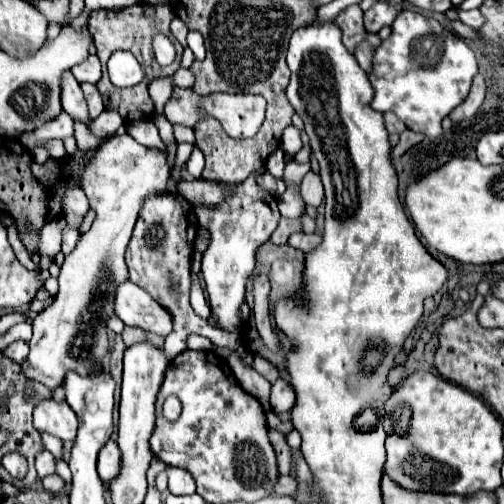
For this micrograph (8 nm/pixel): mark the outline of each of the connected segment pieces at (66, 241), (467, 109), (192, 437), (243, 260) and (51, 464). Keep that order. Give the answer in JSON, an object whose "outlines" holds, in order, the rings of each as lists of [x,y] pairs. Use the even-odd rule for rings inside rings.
{"outlines":[[[[67,227],[67,229],[65,229],[65,235],[63,235],[63,249],[61,249],[61,251],[63,251],[63,255],[67,255],[67,253],[71,253],[71,249],[75,249],[77,239],[79,239],[77,229]]],[[[477,73],[475,79],[473,79],[473,85],[471,85],[471,91],[469,91],[467,99],[465,99],[459,107],[455,107],[455,109],[449,113],[449,119],[455,121],[455,123],[457,123],[457,121],[463,121],[463,119],[471,119],[471,117],[479,111],[483,99],[485,99],[485,81],[483,81],[483,77]]],[[[187,349],[187,351],[179,353],[179,355],[171,361],[171,365],[167,367],[167,371],[165,371],[165,381],[163,381],[161,391],[159,391],[159,395],[157,395],[157,425],[155,425],[155,431],[153,431],[153,437],[151,437],[151,451],[153,451],[163,463],[167,463],[167,465],[171,465],[171,467],[181,467],[181,469],[189,471],[189,473],[193,475],[195,483],[197,483],[197,493],[199,493],[207,503],[229,503],[229,501],[247,501],[247,503],[253,503],[253,501],[259,501],[259,499],[263,499],[263,497],[269,497],[269,495],[273,493],[273,487],[277,485],[277,479],[279,479],[277,457],[275,457],[275,451],[273,451],[271,441],[269,441],[269,435],[267,435],[267,421],[265,421],[265,413],[263,413],[261,403],[259,403],[253,395],[249,395],[249,393],[243,391],[243,387],[237,383],[235,375],[233,375],[233,371],[229,369],[227,361],[223,361],[221,357],[217,357],[213,351],[191,351],[191,349]],[[171,393],[181,401],[181,407],[183,407],[179,419],[173,421],[173,423],[163,417],[163,403],[165,403],[165,399],[167,399]]],[[[267,167],[257,169],[257,173],[251,173],[247,181],[233,185],[233,195],[225,197],[213,209],[197,209],[199,225],[211,231],[211,243],[203,253],[203,275],[209,291],[211,311],[213,315],[217,315],[217,321],[223,331],[239,331],[241,319],[237,311],[239,305],[245,301],[245,285],[253,277],[255,251],[259,245],[269,241],[281,217],[277,209],[277,197],[265,191],[255,181],[263,173],[267,173]]],[[[41,451],[35,459],[35,467],[37,467],[37,475],[39,479],[53,475],[55,473],[55,457],[49,451]]]]}

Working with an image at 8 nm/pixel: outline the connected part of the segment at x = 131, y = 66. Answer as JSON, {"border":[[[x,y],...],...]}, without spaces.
{"border":[[[115,51],[107,63],[111,82],[118,87],[131,87],[131,83],[139,83],[143,79],[143,69],[137,59],[127,51]]]}

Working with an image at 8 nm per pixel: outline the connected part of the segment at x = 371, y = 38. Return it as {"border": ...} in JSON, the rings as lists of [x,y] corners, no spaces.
{"border":[[[367,35],[367,39],[357,47],[355,51],[355,59],[359,61],[359,65],[371,73],[371,61],[373,61],[373,53],[375,49],[381,45],[381,39],[377,35]]]}

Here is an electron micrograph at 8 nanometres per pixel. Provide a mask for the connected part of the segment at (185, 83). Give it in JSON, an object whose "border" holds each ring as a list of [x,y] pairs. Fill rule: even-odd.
{"border":[[[179,69],[173,75],[173,85],[177,85],[177,87],[193,87],[193,83],[195,83],[195,77],[189,69]]]}

